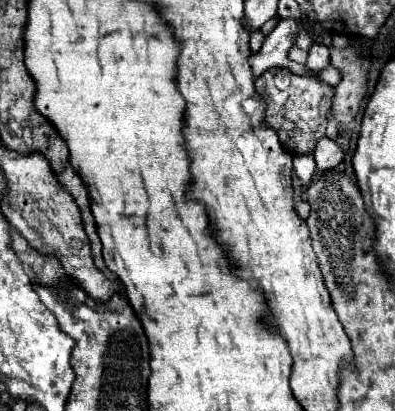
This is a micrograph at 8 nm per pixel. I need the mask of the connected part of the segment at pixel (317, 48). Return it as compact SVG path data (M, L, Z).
M313 43L313 47L309 49L309 61L307 61L307 69L311 71L321 71L329 65L329 49L325 45L317 45Z

